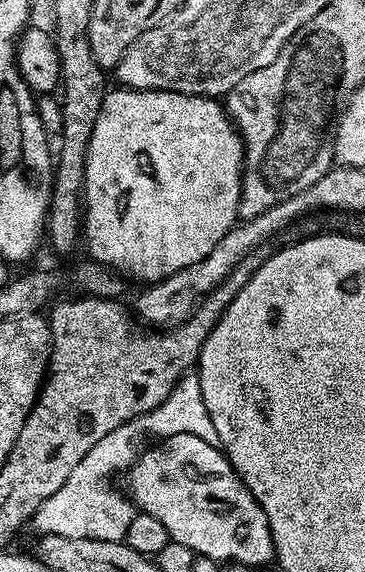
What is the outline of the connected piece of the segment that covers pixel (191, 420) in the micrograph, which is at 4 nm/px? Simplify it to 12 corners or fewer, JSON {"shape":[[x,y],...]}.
{"shape":[[199,379],[89,450],[30,521],[40,534],[123,540],[131,499],[108,479],[147,436],[220,444]]}

